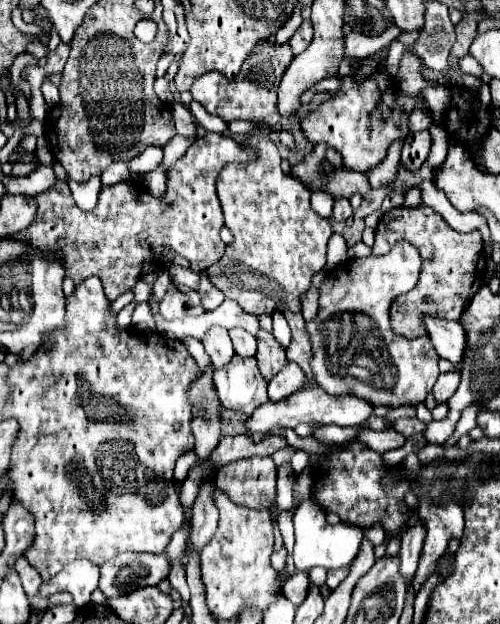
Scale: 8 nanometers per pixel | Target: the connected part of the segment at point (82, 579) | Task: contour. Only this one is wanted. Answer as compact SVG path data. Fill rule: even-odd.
M76 559L64 567L56 577L42 581L40 595L52 597L54 593L70 593L74 595L74 603L78 607L86 607L90 603L90 593L98 587L100 569L96 563L86 559Z

